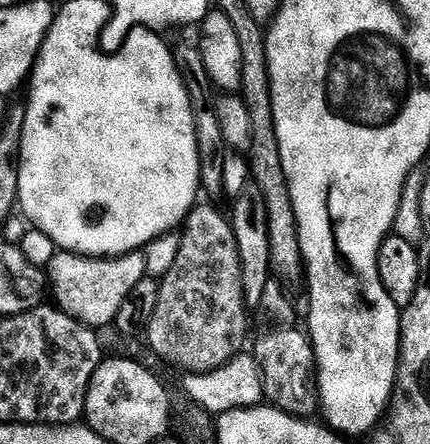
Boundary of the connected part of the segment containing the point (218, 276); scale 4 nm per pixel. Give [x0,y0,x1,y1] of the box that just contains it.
[147,202,247,373]

